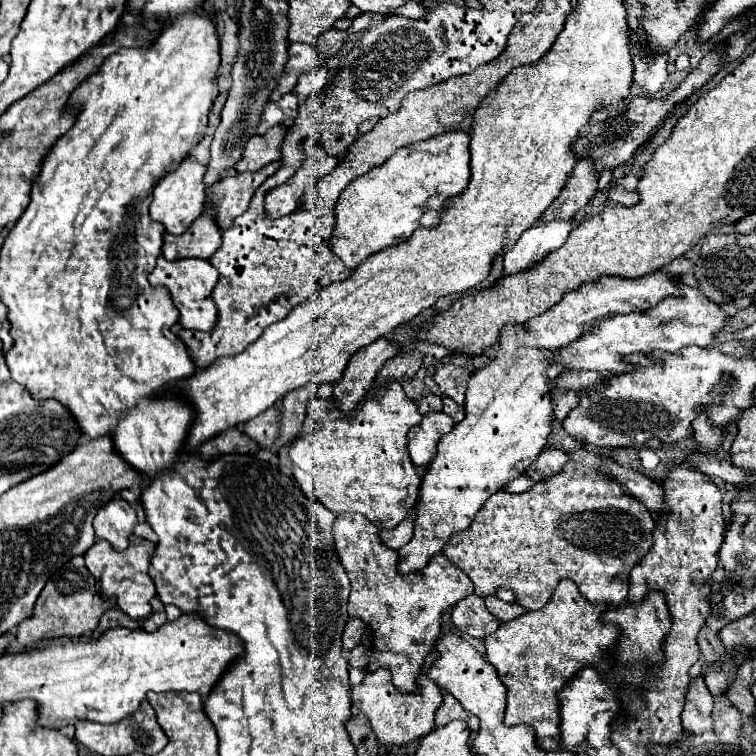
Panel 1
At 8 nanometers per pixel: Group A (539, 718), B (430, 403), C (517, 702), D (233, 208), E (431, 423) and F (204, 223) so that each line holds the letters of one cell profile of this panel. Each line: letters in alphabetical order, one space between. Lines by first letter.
A C
B
D
E
F

